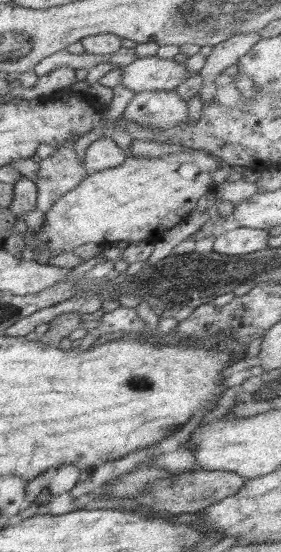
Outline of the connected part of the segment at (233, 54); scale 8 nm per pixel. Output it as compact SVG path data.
M241 33L213 46L213 50L206 56L206 63L198 72L203 77L203 89L198 92L203 105L215 100L217 85L214 80L229 66L247 54L247 51L260 39L258 33Z

